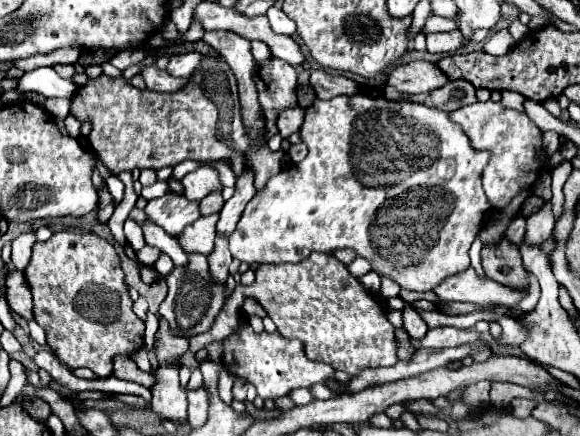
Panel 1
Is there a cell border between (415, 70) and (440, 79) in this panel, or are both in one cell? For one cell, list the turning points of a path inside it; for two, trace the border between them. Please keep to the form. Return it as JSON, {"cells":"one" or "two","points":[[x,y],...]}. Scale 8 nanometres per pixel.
{"cells":"one","points":[[427,78]]}

